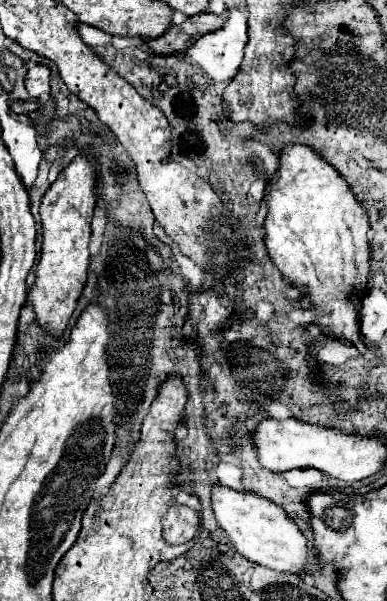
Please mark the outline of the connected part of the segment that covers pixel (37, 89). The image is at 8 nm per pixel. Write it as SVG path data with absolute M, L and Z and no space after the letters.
M44 64L32 66L28 70L24 82L26 82L26 90L32 98L40 98L42 94L48 96L48 92L50 92L50 68Z

